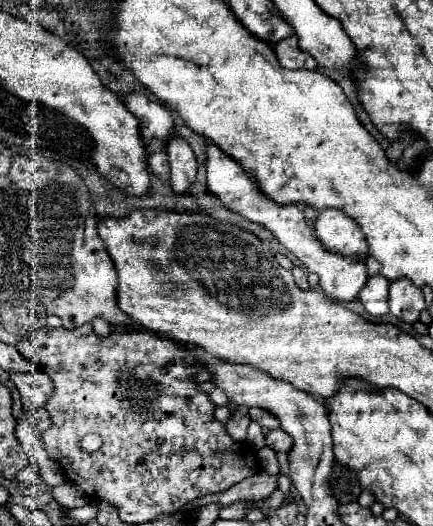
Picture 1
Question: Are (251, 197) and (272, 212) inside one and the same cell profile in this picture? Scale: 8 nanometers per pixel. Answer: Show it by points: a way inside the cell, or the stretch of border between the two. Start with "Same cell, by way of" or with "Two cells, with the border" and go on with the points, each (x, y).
Same cell, by way of (263, 205)

